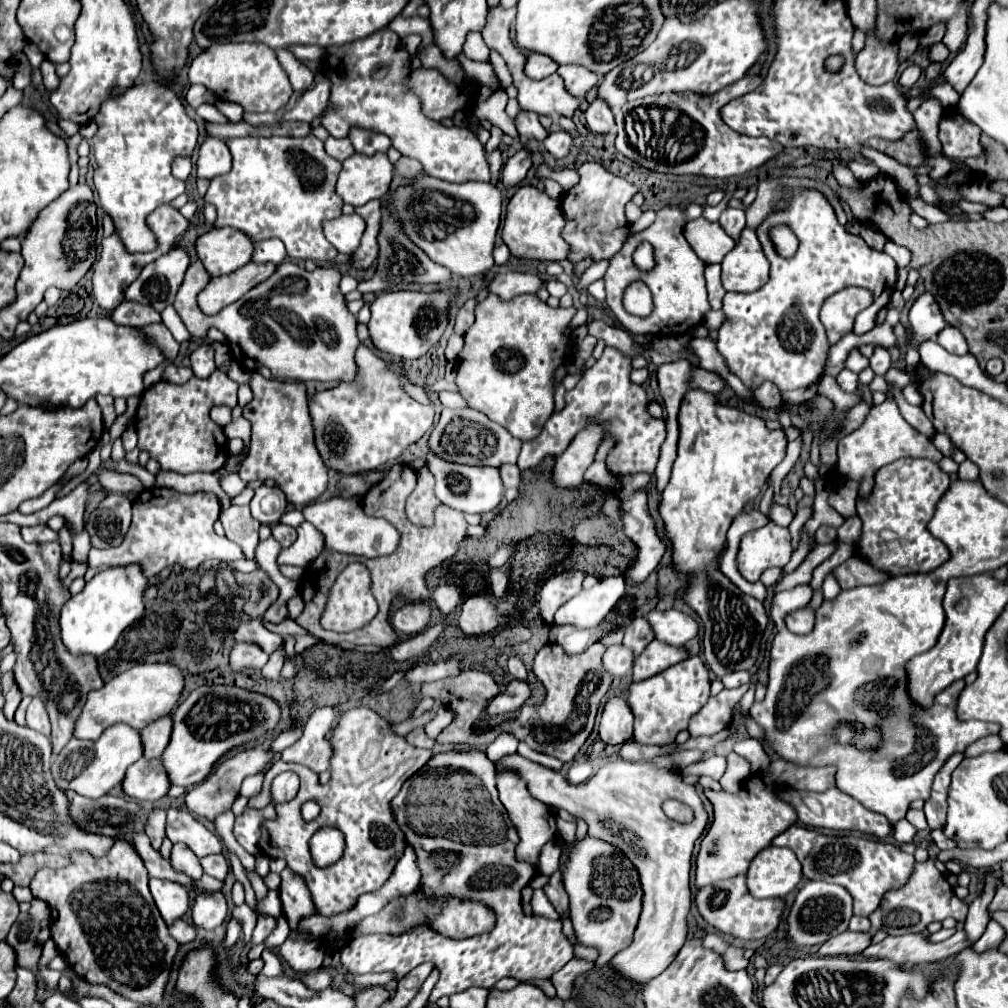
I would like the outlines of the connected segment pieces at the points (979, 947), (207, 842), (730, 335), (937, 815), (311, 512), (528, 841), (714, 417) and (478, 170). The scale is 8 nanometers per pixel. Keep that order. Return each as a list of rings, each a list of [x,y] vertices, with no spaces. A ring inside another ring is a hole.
[[[990,919],[984,935],[982,935],[972,947],[974,947],[978,953],[982,953],[982,951],[986,951],[986,949],[990,949],[990,947],[998,947],[1000,941],[1004,939],[1004,935],[1006,935],[1004,929],[1002,929],[994,919]]]
[[[170,807],[166,833],[172,843],[186,843],[198,857],[222,853],[222,841],[208,827],[204,827],[190,811]]]
[[[792,187],[792,189],[788,189],[788,193],[790,193],[790,199],[788,199],[786,209],[772,211],[766,217],[766,221],[762,221],[762,225],[758,225],[758,229],[756,229],[756,235],[762,243],[762,251],[764,251],[766,259],[770,261],[768,283],[752,293],[726,293],[724,295],[722,311],[726,313],[728,323],[724,323],[720,327],[716,347],[718,347],[718,353],[724,357],[724,363],[730,369],[730,373],[738,375],[748,389],[752,389],[754,385],[768,381],[768,379],[774,381],[774,385],[778,385],[782,391],[808,387],[808,385],[816,383],[822,375],[822,367],[824,367],[826,353],[828,353],[828,339],[826,339],[824,327],[818,319],[818,311],[820,311],[824,299],[846,287],[870,289],[874,293],[874,303],[866,311],[859,313],[854,322],[854,325],[857,325],[857,334],[862,335],[875,326],[878,311],[888,305],[888,301],[896,289],[896,269],[898,267],[896,267],[894,259],[886,253],[870,249],[860,235],[852,235],[844,225],[840,225],[836,219],[836,213],[824,193],[810,189],[810,187]],[[778,223],[788,223],[800,239],[800,247],[798,247],[796,255],[790,259],[780,257],[774,251],[774,245],[770,243],[768,229]]]
[[[962,753],[952,755],[946,761],[946,765],[942,767],[942,771],[934,779],[932,795],[924,803],[924,813],[926,813],[926,821],[928,821],[928,827],[930,829],[944,827],[944,821],[946,821],[946,797],[948,797],[948,787],[950,787],[950,775],[960,765],[962,759],[964,759]]]
[[[356,497],[320,499],[316,503],[306,505],[302,509],[302,515],[306,521],[312,523],[324,535],[326,545],[334,551],[340,551],[340,553],[360,555],[360,557],[384,557],[384,555],[394,553],[398,549],[398,543],[400,543],[398,529],[394,529],[382,517],[368,517],[362,511],[362,501]]]
[[[506,769],[498,775],[496,779],[496,789],[500,793],[500,801],[504,803],[510,819],[514,821],[514,825],[518,827],[518,835],[520,835],[520,843],[516,847],[516,857],[520,861],[528,861],[532,863],[532,853],[540,853],[540,847],[556,837],[556,815],[542,802],[534,799],[526,787],[526,781],[520,777],[518,771]]]
[[[690,391],[686,393],[680,407],[680,439],[678,439],[678,457],[672,467],[668,487],[664,489],[664,499],[660,505],[660,515],[666,525],[666,539],[672,547],[672,567],[676,573],[688,579],[688,591],[682,595],[682,601],[692,607],[704,623],[704,657],[708,667],[716,677],[724,677],[734,671],[750,671],[756,665],[760,653],[760,641],[768,625],[768,613],[764,605],[744,595],[722,571],[718,557],[726,547],[726,531],[732,519],[742,513],[744,505],[754,499],[774,467],[786,455],[786,435],[782,429],[770,431],[764,425],[764,419],[750,415],[737,407],[721,403],[712,393]]]
[[[382,29],[378,33],[372,33],[366,39],[358,39],[346,45],[336,45],[336,47],[328,47],[328,55],[322,61],[322,71],[324,75],[332,81],[332,97],[330,103],[334,105],[332,111],[328,111],[322,119],[322,125],[326,127],[326,131],[340,139],[340,137],[348,137],[350,127],[358,125],[376,133],[386,133],[392,139],[392,147],[396,147],[402,155],[406,157],[414,157],[424,165],[424,171],[432,177],[440,177],[444,181],[452,181],[452,183],[466,183],[466,181],[490,181],[490,167],[486,161],[486,151],[484,145],[476,139],[476,135],[468,129],[468,127],[444,127],[438,121],[428,119],[426,115],[422,115],[420,109],[420,99],[416,95],[412,95],[406,87],[404,87],[404,79],[410,73],[410,55],[408,51],[402,47],[402,41],[396,33],[392,33],[390,29]],[[375,67],[388,67],[386,76],[383,79],[373,77]]]

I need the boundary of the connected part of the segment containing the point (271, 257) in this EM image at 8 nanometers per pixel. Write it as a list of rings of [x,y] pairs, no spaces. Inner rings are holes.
[[[266,239],[256,243],[254,257],[250,259],[252,263],[274,263],[280,265],[286,259],[286,247],[282,245],[280,239]]]

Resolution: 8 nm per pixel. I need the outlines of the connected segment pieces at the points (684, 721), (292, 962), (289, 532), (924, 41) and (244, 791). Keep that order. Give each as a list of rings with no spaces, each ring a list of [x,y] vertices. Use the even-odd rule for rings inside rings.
[[[688,657],[682,663],[668,667],[666,671],[632,683],[626,691],[626,701],[634,713],[634,741],[642,745],[670,745],[676,735],[688,729],[688,721],[710,697],[708,669],[700,657]]]
[[[319,940],[286,941],[280,947],[282,959],[290,965],[296,973],[307,973],[318,970],[323,963],[325,947]],[[320,948],[320,950],[319,950]]]
[[[276,523],[272,527],[272,535],[274,535],[274,539],[282,547],[290,547],[296,541],[296,529],[294,527],[288,527],[288,525],[282,525],[282,523]]]
[[[938,23],[932,26],[925,34],[922,34],[919,39],[921,48],[928,49],[931,45],[939,43],[945,34],[946,26],[944,23]],[[927,37],[927,38],[924,38]]]
[[[256,773],[256,775],[246,777],[246,781],[242,783],[242,789],[240,789],[240,795],[248,797],[248,799],[258,795],[262,789],[262,781],[264,781],[264,773]]]

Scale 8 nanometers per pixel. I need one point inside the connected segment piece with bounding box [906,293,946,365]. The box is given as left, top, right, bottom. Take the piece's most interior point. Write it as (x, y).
(926, 320)

